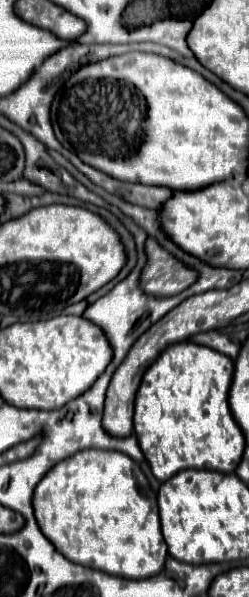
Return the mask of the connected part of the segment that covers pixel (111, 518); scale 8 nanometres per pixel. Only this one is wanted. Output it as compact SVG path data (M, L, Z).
M81 450L53 466L33 492L33 512L45 538L75 564L123 578L147 578L165 566L167 546L161 538L157 496L151 490L139 464L113 450Z

